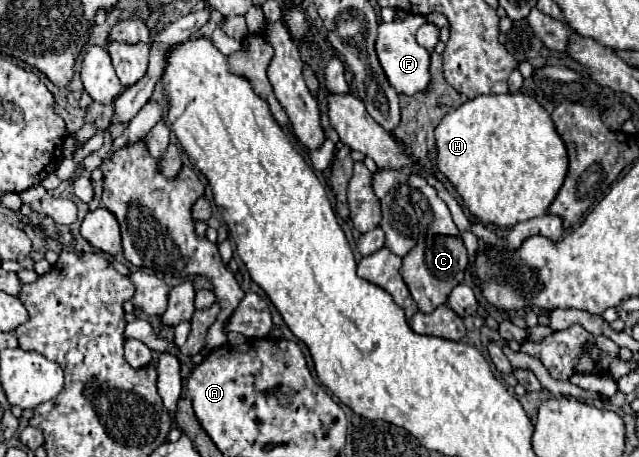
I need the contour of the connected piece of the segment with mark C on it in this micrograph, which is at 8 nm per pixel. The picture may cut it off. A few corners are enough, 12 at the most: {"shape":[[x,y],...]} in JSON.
{"shape":[[433,237],[405,257],[401,277],[421,313],[463,283],[467,249]]}

